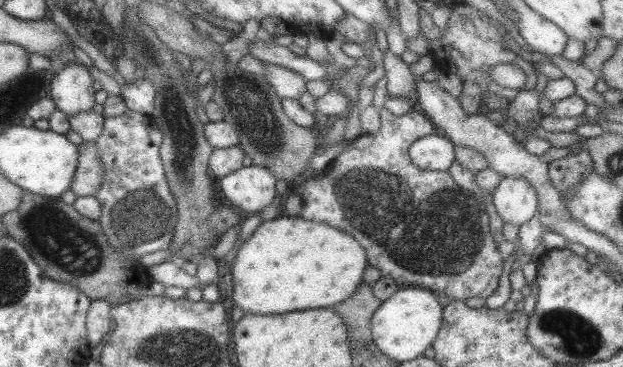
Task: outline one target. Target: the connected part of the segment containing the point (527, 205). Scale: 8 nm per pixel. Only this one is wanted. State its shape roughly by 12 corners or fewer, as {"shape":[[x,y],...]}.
{"shape":[[503,177],[492,198],[504,223],[520,226],[538,212],[536,189]]}

